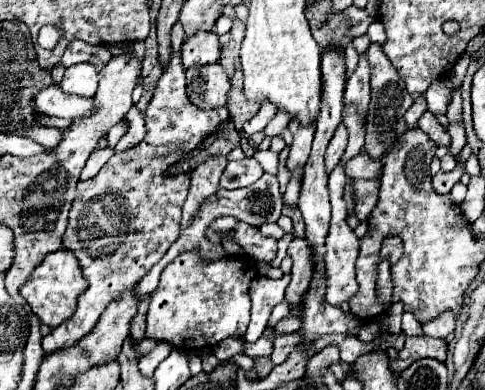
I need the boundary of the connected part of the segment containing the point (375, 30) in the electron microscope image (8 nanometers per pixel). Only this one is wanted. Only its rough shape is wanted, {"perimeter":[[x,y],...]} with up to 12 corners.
{"perimeter":[[379,20],[369,26],[373,42],[385,42],[385,28]]}

